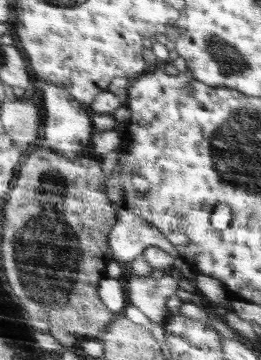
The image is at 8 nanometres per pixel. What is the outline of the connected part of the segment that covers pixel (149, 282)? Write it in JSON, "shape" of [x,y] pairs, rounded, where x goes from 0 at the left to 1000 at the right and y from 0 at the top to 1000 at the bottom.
{"shape":[[[648,758],[621,764],[621,772],[506,764],[490,778],[490,839],[544,864],[582,897],[628,903],[655,881],[636,844],[697,792],[709,792],[697,778],[674,778]]]}

